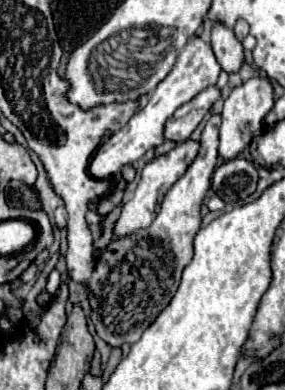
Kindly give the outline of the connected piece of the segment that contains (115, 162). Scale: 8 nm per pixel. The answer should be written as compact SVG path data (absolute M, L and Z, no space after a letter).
M198 36L190 38L188 44L182 48L174 68L170 70L170 74L156 86L156 90L152 90L150 94L150 102L136 114L130 118L130 122L114 132L94 154L92 162L90 162L90 176L96 180L110 180L114 174L118 174L122 170L122 166L136 162L148 148L156 148L164 142L162 138L162 126L164 122L174 114L174 110L186 102L190 102L196 94L200 94L200 90L214 86L218 76L220 76L222 68L216 62L214 50L210 44L206 44L204 40L200 40Z

